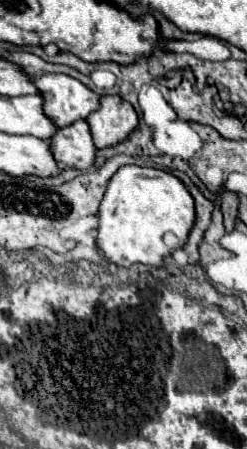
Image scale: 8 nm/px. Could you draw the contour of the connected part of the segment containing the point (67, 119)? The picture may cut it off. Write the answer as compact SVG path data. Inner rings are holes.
M45 73L31 77L31 81L43 99L43 111L47 111L47 117L57 127L67 127L77 119L85 119L99 107L99 95L73 77Z

